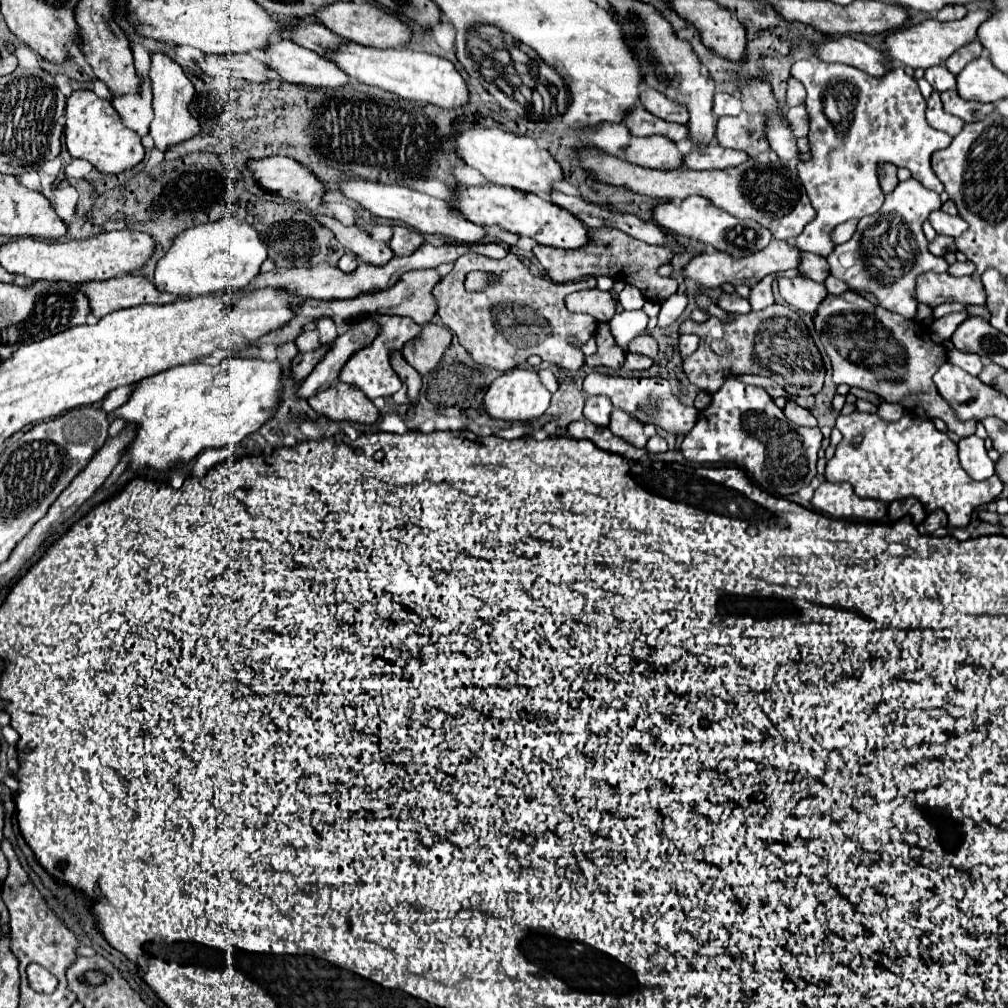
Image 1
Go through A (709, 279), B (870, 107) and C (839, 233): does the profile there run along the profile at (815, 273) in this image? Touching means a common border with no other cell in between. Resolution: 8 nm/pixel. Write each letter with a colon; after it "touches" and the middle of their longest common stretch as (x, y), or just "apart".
A: touches (798, 260)
B: touches (815, 253)
C: apart

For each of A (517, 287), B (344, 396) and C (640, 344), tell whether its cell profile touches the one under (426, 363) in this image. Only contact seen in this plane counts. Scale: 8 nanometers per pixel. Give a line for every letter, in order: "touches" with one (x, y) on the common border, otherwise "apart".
A: touches (448, 329)
B: apart
C: apart

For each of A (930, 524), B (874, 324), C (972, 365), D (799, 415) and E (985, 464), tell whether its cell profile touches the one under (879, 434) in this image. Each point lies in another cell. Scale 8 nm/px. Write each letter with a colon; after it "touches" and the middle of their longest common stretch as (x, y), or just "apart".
A: touches (941, 510)
B: touches (919, 416)
C: apart
D: apart
E: touches (965, 470)

